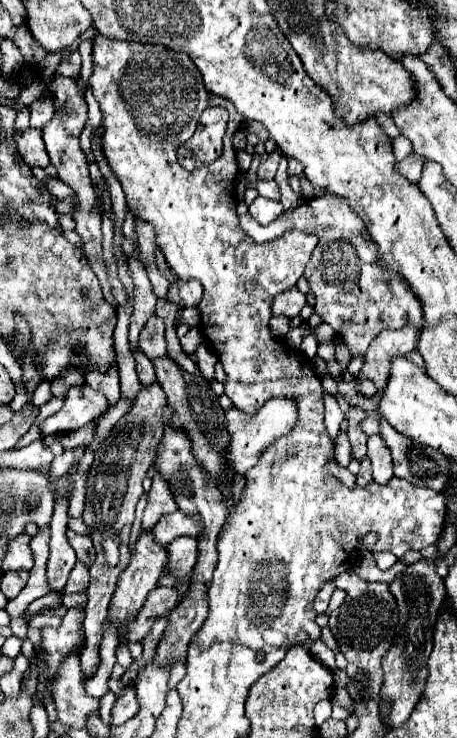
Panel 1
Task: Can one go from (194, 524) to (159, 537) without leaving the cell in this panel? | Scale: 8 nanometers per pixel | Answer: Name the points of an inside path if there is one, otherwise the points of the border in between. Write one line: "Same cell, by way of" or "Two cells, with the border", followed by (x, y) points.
Same cell, by way of (176, 530)

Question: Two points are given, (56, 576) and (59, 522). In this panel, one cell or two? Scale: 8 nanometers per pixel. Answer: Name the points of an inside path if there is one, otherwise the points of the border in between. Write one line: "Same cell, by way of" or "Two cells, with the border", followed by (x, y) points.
Same cell, by way of (56, 549)

